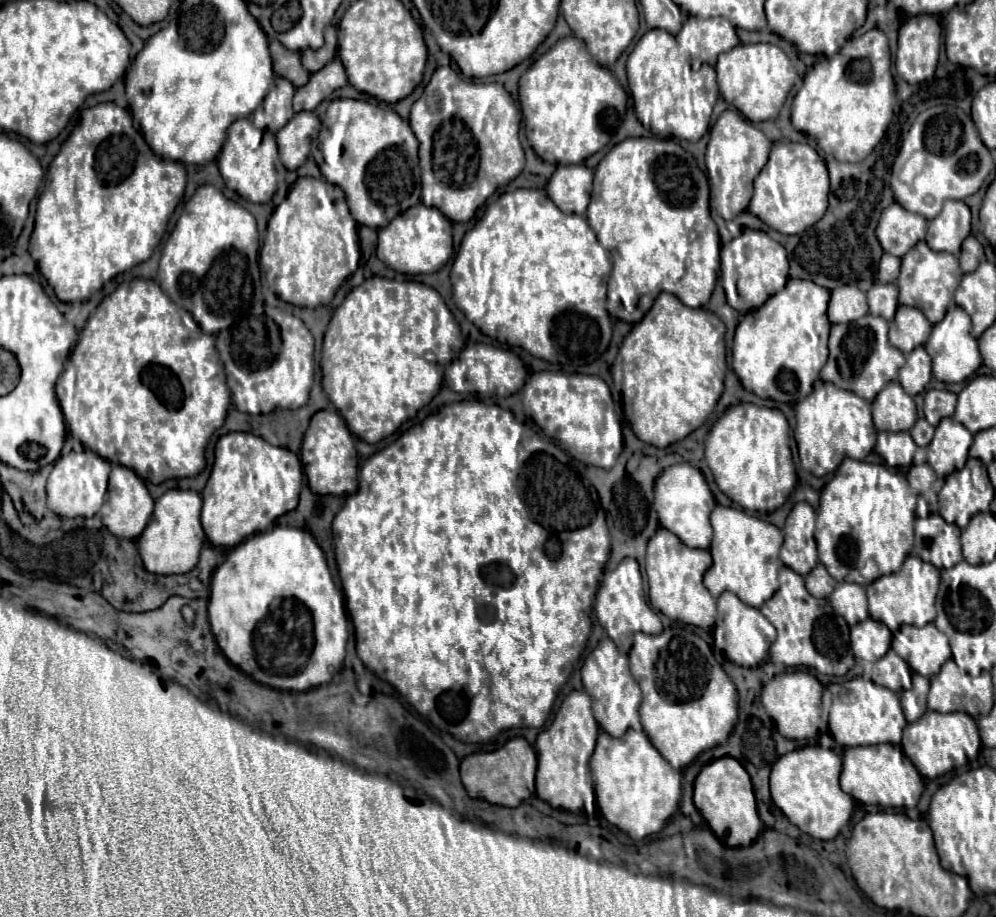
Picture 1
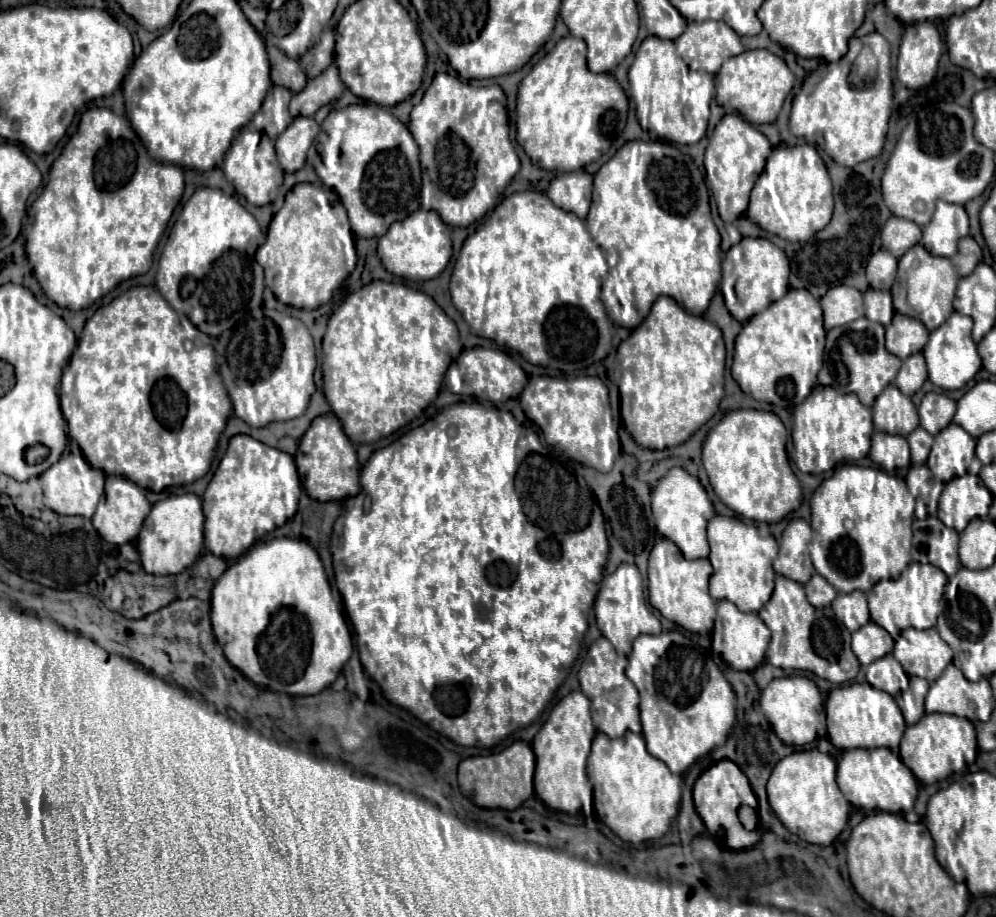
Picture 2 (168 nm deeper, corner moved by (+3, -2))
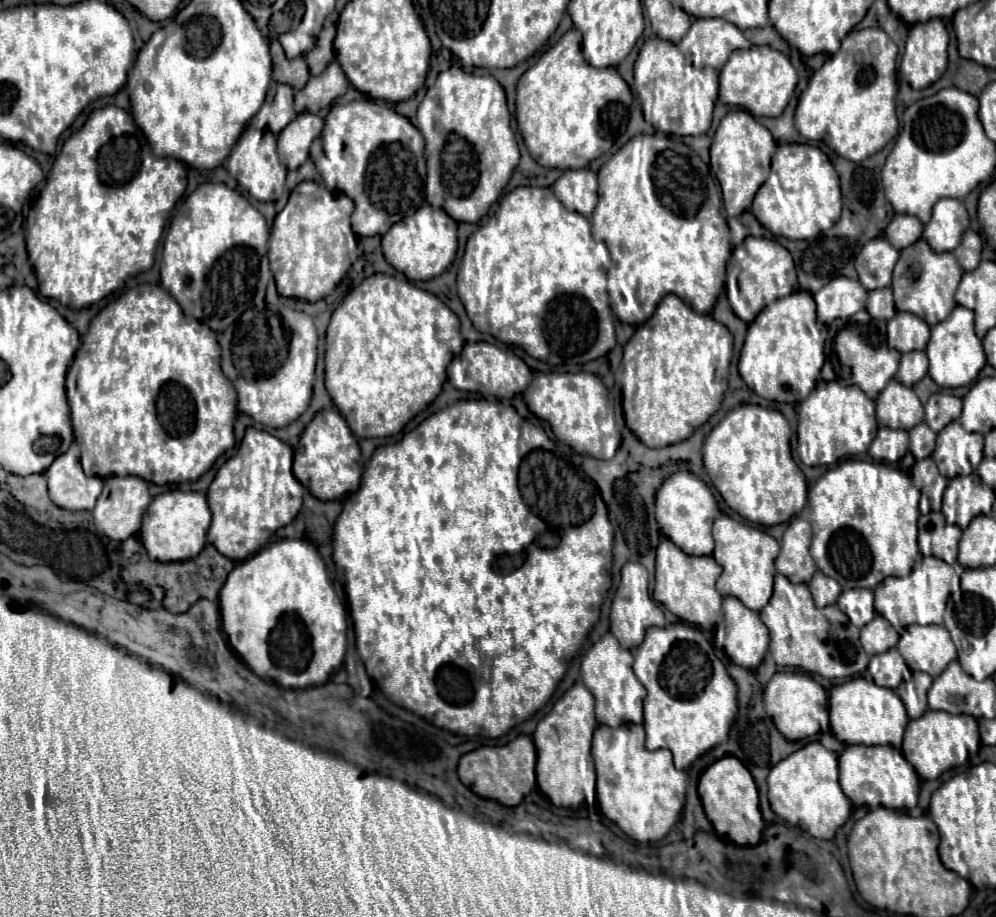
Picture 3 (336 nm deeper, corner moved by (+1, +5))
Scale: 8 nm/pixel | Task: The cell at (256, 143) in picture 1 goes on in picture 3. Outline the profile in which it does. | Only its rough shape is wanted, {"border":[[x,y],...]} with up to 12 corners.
{"border":[[248,127],[226,169],[258,201],[282,198],[277,137]]}

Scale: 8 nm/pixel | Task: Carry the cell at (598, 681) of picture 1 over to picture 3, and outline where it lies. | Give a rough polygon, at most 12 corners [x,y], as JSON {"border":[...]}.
{"border":[[612,633],[584,655],[580,675],[598,723],[642,723],[646,689]]}

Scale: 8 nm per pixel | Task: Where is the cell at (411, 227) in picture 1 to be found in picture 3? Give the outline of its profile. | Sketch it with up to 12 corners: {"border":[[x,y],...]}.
{"border":[[422,205],[382,235],[384,257],[426,281],[456,257],[458,223]]}

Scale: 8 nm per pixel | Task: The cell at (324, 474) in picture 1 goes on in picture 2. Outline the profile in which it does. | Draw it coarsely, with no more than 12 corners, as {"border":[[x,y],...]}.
{"border":[[334,414],[312,420],[294,460],[312,500],[360,492],[356,450]]}

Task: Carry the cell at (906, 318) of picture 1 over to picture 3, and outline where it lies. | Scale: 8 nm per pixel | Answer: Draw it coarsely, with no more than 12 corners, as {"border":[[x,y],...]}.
{"border":[[912,313],[888,321],[888,345],[900,353],[924,349],[930,327]]}

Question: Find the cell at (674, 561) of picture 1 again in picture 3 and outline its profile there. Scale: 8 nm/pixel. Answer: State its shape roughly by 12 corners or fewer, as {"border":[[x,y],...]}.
{"border":[[656,549],[654,599],[682,621],[722,621],[714,557]]}

